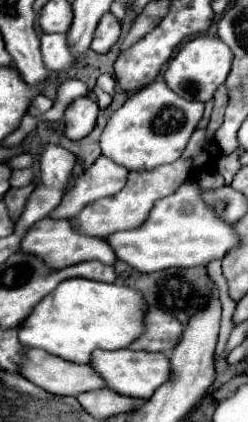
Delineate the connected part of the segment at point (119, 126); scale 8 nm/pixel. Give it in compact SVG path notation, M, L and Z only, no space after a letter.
M153 81L133 93L107 121L99 139L105 157L127 167L129 171L151 171L159 165L173 163L181 157L189 137L203 117L205 103L187 101L175 95L165 81Z

